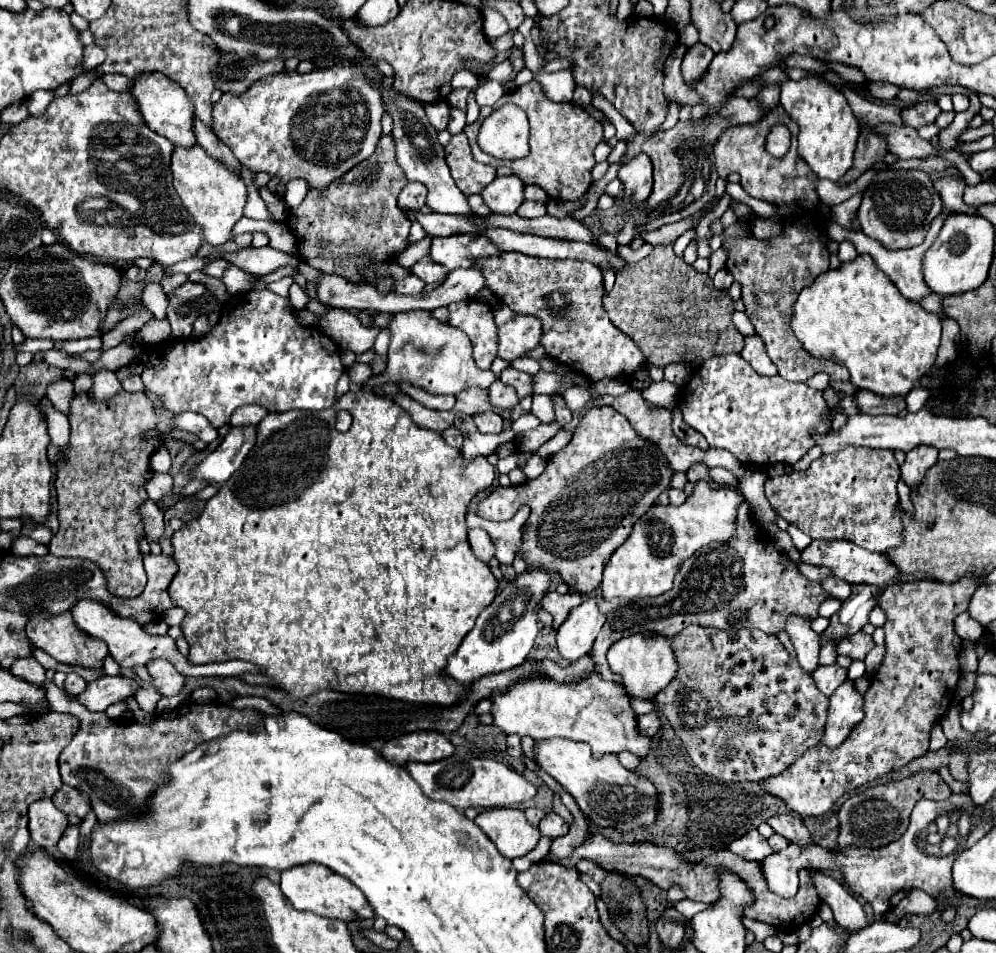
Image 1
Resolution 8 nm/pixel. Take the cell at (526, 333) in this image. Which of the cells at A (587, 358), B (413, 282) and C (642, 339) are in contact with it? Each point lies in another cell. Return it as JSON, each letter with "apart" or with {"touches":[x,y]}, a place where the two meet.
{"A":{"touches":[537,318]},"B":"apart","C":"apart"}

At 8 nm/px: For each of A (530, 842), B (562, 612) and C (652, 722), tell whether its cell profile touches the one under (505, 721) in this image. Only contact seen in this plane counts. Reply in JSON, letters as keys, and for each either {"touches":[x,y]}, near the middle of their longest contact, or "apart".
{"A":"apart","B":"apart","C":{"touches":[639,731]}}

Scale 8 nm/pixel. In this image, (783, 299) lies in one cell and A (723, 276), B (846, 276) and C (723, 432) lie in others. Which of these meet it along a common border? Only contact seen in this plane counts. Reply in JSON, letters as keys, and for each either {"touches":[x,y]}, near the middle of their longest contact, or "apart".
{"A":{"touches":[730,272]},"B":{"touches":[793,331]},"C":{"touches":[789,380]}}

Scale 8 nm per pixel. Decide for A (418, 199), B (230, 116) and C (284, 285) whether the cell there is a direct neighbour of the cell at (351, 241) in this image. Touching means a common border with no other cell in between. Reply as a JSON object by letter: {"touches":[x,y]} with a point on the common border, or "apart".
{"A":{"touches":[396,198]},"B":{"touches":[349,169]},"C":"apart"}

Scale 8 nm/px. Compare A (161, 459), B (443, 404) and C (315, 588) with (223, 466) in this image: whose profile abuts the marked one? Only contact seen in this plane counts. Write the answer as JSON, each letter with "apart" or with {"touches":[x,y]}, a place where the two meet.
{"A":"apart","B":"apart","C":{"touches":[245,457]}}

